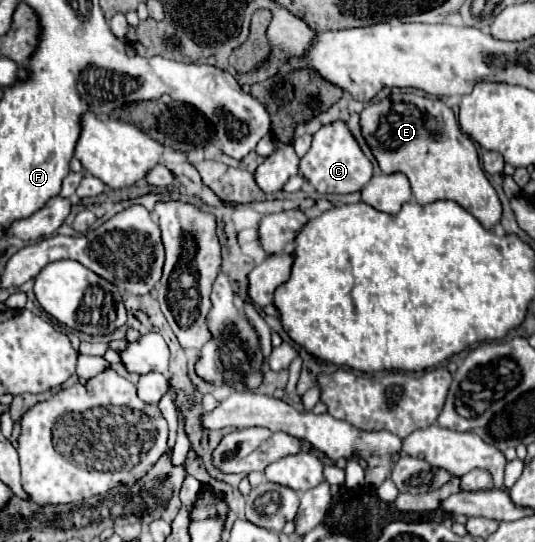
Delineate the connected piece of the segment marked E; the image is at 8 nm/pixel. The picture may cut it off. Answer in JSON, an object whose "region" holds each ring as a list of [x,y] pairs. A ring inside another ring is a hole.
{"region":[[[391,93],[363,109],[361,131],[383,173],[407,175],[419,205],[451,199],[469,211],[485,229],[493,229],[501,221],[503,207],[479,165],[477,149],[441,99],[427,99],[415,93]]]}

